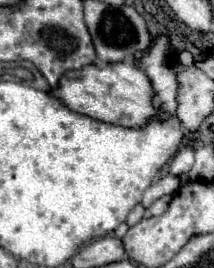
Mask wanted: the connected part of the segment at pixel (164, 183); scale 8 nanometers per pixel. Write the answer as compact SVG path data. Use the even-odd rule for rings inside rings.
M166 174L162 178L158 178L146 192L144 192L144 208L148 208L154 200L162 198L164 194L174 194L176 190L180 188L180 178L178 176L172 176L172 174Z

